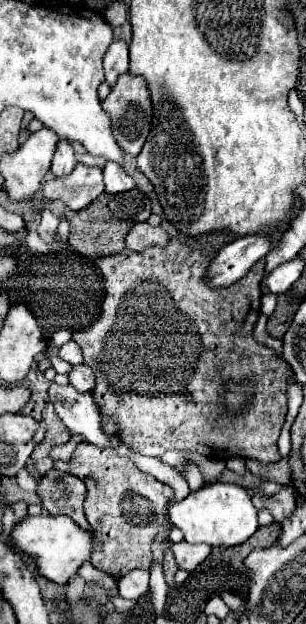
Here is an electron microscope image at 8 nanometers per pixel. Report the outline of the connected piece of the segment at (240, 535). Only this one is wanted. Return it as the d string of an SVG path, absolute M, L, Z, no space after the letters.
M213 482L205 484L201 490L191 492L181 502L169 506L169 520L175 524L189 544L209 544L209 546L237 546L251 538L257 524L257 510L249 492L237 484Z

